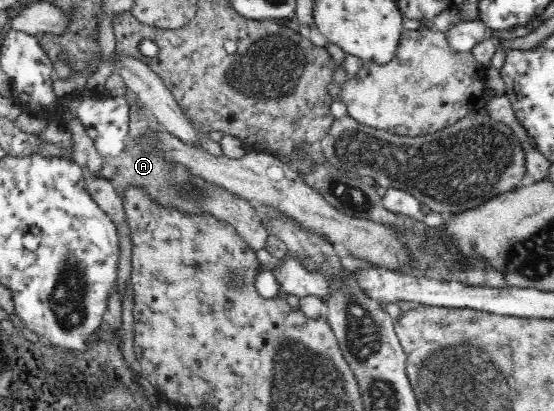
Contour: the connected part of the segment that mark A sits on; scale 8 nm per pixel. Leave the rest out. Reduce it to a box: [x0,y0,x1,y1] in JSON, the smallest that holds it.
[110,89,269,252]

